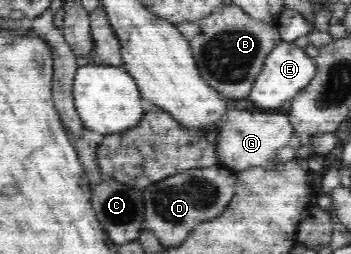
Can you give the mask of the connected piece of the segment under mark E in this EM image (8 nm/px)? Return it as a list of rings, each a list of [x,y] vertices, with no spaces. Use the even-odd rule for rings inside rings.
[[[281,42],[270,52],[265,60],[262,72],[258,74],[246,100],[255,102],[261,108],[277,108],[283,102],[295,98],[306,88],[317,72],[317,63],[314,58],[305,53],[305,48],[297,47],[293,42]]]

